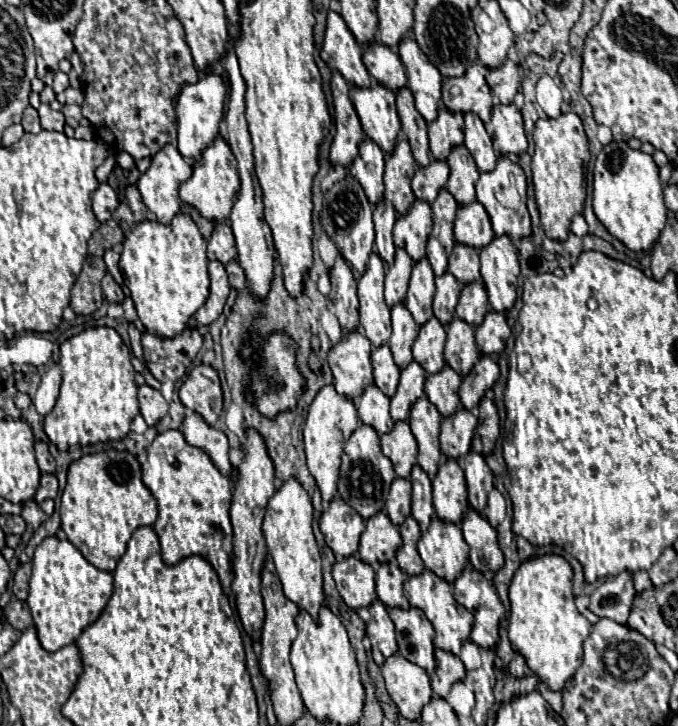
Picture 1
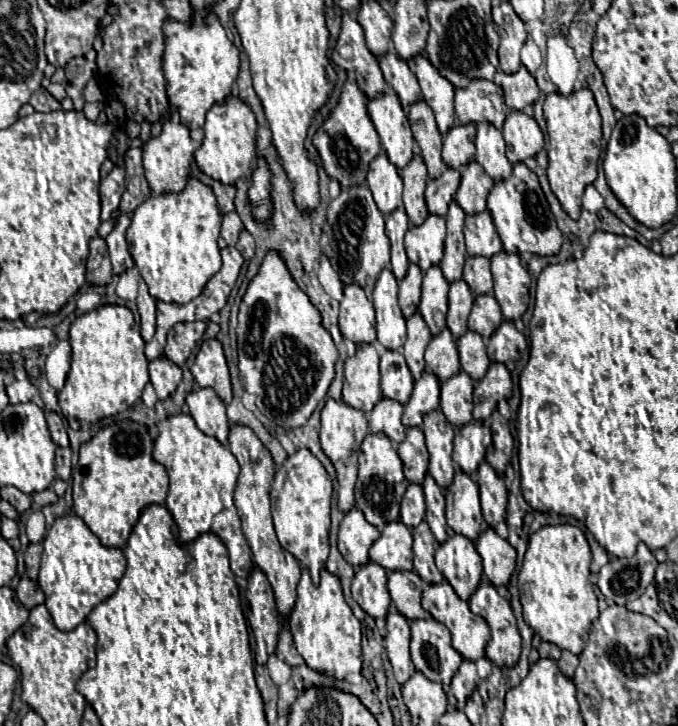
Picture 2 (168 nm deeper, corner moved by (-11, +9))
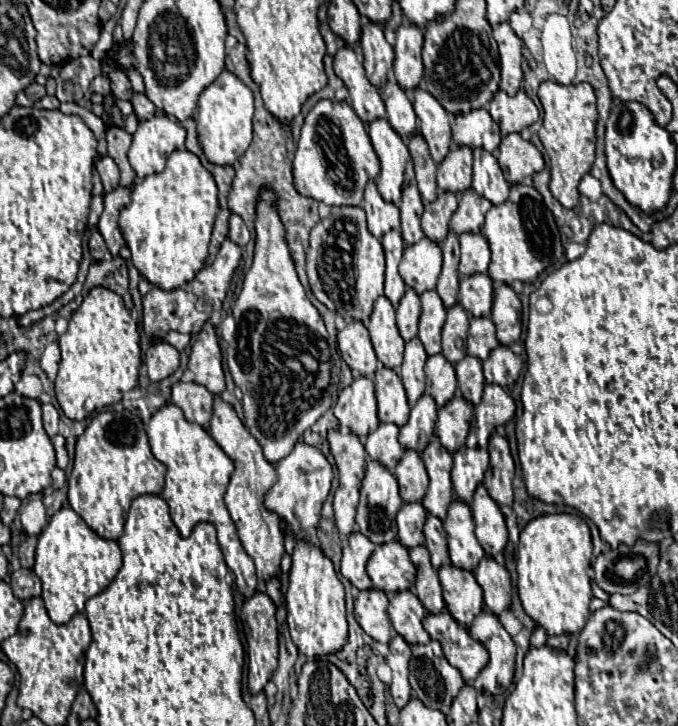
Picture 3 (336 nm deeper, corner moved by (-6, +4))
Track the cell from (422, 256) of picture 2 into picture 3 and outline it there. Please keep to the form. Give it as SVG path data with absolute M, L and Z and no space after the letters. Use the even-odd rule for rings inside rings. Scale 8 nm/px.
M422 239L412 247L406 247L404 255L402 255L402 263L400 263L400 277L406 283L406 287L414 289L416 295L422 295L424 291L432 291L436 289L436 281L442 269L442 249L438 245L434 245L434 241L430 239Z

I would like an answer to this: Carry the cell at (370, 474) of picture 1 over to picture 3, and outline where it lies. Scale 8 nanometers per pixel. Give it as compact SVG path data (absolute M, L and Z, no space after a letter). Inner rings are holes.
M368 459L366 475L364 475L364 481L362 481L362 489L360 491L362 493L360 493L358 515L356 515L358 531L362 535L366 535L376 545L394 541L396 535L398 535L398 531L396 531L396 513L402 507L402 497L398 493L398 481L396 481L396 477L388 469L384 469L378 461Z

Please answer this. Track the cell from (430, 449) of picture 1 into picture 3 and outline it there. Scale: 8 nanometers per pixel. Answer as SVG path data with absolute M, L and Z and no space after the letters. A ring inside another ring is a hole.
M432 437L426 451L422 453L422 461L424 461L428 477L430 477L430 487L422 499L422 505L430 515L444 519L448 505L454 499L452 479L450 479L452 455L446 449L442 449L442 445L436 437Z

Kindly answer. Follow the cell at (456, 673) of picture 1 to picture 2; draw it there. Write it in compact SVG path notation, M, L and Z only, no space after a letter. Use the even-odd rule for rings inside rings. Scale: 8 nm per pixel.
M463 660L457 674L453 676L451 684L449 684L449 690L447 690L447 696L449 696L449 704L453 708L459 708L463 710L465 706L465 700L469 698L469 694L477 688L477 682L479 682L479 674L477 674L477 668L475 668L475 662L471 660Z

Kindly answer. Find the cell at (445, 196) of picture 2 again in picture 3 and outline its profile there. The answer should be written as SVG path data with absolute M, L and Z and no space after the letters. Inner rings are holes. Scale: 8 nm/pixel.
M440 191L434 203L424 203L424 215L422 215L424 235L430 241L442 245L450 231L450 219L456 209L458 209L458 197L454 193Z

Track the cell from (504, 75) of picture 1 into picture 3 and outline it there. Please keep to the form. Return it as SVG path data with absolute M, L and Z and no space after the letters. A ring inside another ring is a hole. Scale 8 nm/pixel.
M498 91L488 105L488 113L492 121L498 123L502 137L520 133L524 127L538 121L538 109L524 91L518 91L514 97Z

